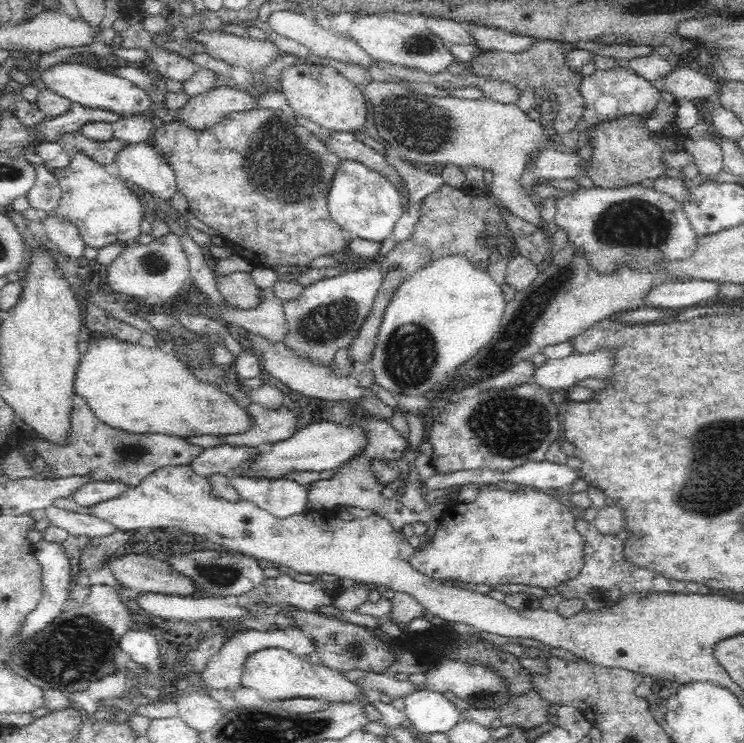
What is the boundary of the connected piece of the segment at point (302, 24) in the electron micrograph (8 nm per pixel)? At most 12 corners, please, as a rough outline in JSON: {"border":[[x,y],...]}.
{"border":[[274,12],[268,25],[311,55],[370,70],[356,41],[324,30],[299,12]]}

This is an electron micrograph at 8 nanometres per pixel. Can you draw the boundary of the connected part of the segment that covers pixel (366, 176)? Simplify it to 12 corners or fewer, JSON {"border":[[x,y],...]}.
{"border":[[342,161],[328,210],[350,237],[382,242],[405,210],[383,176]]}

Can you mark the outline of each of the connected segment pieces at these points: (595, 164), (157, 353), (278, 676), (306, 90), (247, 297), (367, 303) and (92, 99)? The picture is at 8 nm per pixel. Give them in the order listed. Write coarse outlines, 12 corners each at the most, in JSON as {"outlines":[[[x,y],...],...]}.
{"outlines":[[[638,115],[598,123],[585,183],[623,188],[664,176],[667,150]],[[92,336],[74,392],[107,425],[244,434],[244,399],[162,345]],[[282,648],[246,660],[241,684],[266,702],[357,702],[384,720],[374,698],[344,673]],[[330,66],[285,68],[292,113],[358,134],[365,94]],[[250,273],[215,278],[226,303],[240,310],[260,305],[260,287]],[[382,265],[346,270],[284,301],[284,343],[329,364],[375,302]],[[88,62],[41,72],[53,92],[122,117],[149,110],[149,91]]]}

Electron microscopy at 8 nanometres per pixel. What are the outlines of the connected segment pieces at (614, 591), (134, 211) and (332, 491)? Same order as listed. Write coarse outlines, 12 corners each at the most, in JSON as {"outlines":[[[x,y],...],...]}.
{"outlines":[[[579,518],[584,567],[556,587],[600,610],[624,593],[707,595],[624,559],[624,542]],[[78,151],[52,170],[52,215],[90,248],[138,244],[147,210],[120,176]],[[366,453],[332,480],[310,484],[308,511],[356,507],[382,515],[399,533],[426,522],[437,530],[446,503],[423,513],[382,499]]]}

